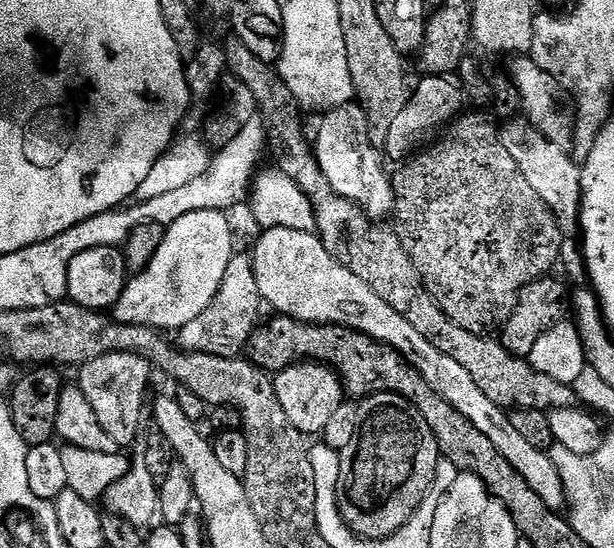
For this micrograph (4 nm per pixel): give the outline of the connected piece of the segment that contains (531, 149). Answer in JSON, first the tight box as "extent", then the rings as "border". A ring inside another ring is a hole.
{"extent":[502,127,587,283],"border":[[[532,127],[527,128],[522,141],[513,141],[509,135],[506,135],[503,136],[502,142],[507,151],[514,154],[518,170],[526,176],[527,181],[536,191],[536,195],[540,195],[545,205],[553,207],[553,215],[558,221],[563,236],[560,269],[563,269],[572,280],[578,281],[574,283],[585,282],[587,280],[586,261],[582,256],[579,242],[575,240],[580,233],[580,202],[582,199],[582,175],[575,158],[561,144],[549,141],[546,136],[538,133]]]}

